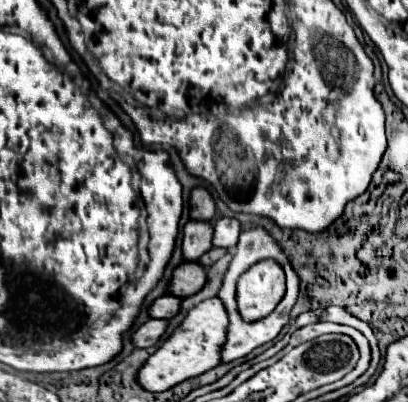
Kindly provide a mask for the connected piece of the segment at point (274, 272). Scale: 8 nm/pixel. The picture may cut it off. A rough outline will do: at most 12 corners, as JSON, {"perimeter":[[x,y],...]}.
{"perimeter":[[275,260],[253,264],[237,282],[245,320],[275,310],[285,272]]}

